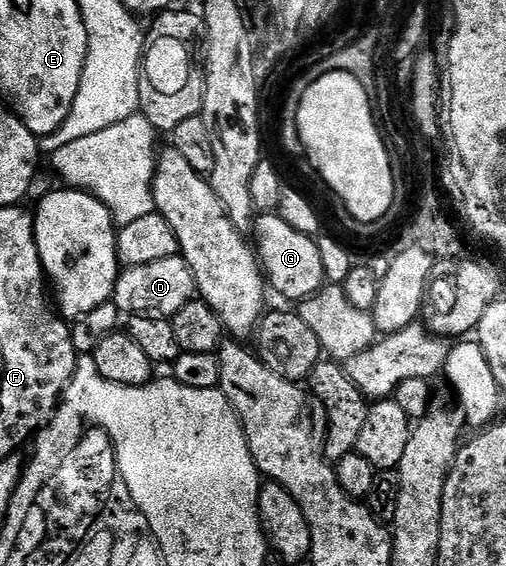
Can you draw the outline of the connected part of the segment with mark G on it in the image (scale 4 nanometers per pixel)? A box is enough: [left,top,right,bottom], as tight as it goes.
[253,211,325,303]

